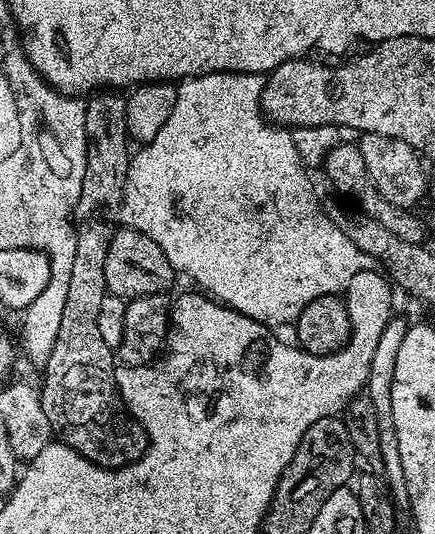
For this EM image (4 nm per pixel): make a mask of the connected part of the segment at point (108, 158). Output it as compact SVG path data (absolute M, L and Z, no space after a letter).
M98 91L90 95L84 105L85 173L79 202L73 211L73 229L77 235L75 262L71 266L63 319L59 322L59 338L55 338L55 350L51 350L51 358L43 365L45 377L39 383L39 391L43 414L47 414L53 436L60 443L100 468L123 468L145 455L149 435L143 425L130 416L117 390L115 352L99 334L99 305L107 295L107 246L117 233L125 207L131 141L125 96L120 91Z

